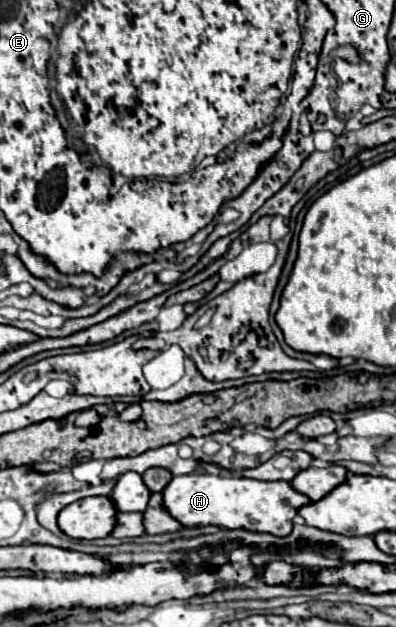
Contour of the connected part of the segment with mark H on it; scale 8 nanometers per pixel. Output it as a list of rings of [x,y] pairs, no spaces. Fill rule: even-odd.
[[[183,474],[173,476],[163,488],[165,510],[183,526],[223,526],[223,528],[247,528],[255,532],[269,532],[275,536],[287,536],[293,528],[293,518],[303,504],[309,504],[307,496],[295,492],[289,482],[261,482],[235,476],[213,474]]]

